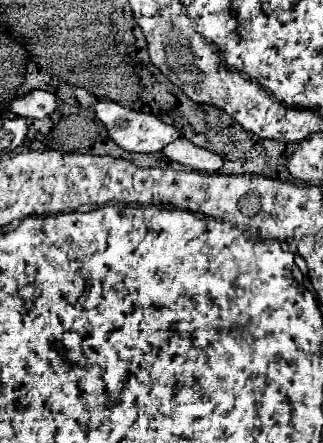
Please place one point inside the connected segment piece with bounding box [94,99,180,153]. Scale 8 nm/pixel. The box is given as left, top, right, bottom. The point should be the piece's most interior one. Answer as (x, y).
(138, 132)

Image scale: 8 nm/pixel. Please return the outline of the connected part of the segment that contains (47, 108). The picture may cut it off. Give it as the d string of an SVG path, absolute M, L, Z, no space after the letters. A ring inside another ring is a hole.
M32 91L26 97L14 99L8 109L20 117L30 117L30 119L44 119L58 111L62 101L48 91Z

